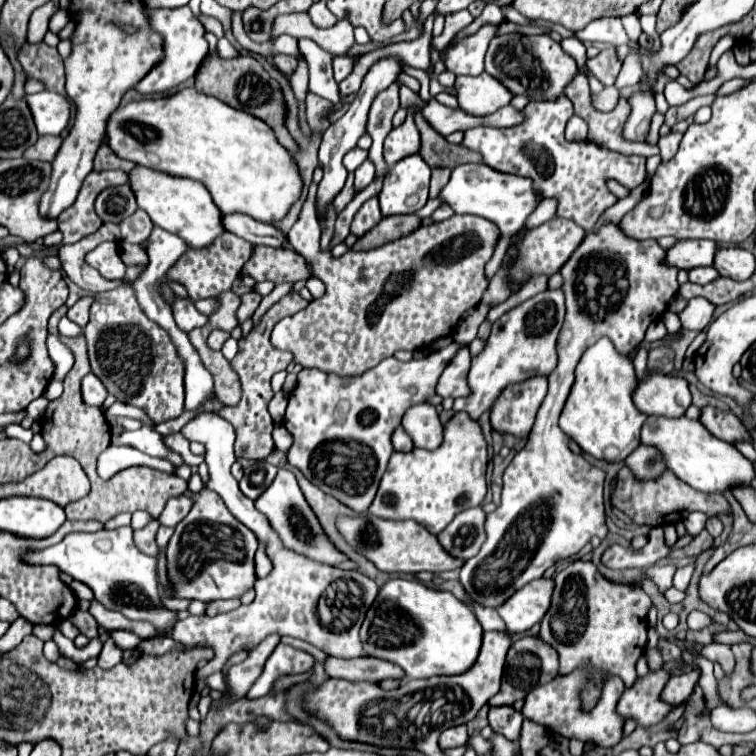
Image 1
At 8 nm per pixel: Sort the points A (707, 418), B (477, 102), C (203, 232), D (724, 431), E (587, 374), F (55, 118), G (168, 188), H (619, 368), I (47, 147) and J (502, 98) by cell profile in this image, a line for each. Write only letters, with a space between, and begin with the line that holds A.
A D
B J
C G
E H
F
I

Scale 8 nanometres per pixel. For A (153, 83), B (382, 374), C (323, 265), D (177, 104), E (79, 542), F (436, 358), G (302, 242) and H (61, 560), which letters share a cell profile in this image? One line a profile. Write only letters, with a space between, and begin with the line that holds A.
A
B F
C G
D
E H

